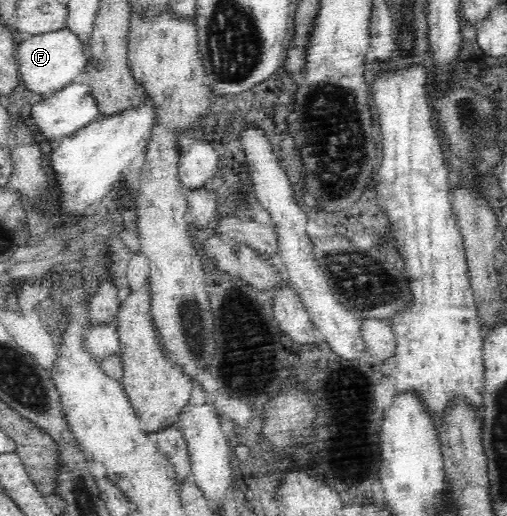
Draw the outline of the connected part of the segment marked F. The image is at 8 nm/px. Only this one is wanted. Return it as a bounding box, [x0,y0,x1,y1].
[16,26,90,97]

